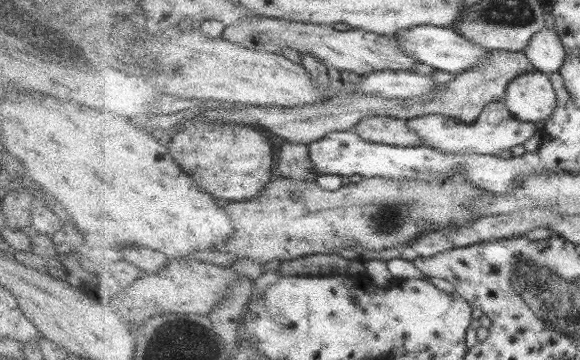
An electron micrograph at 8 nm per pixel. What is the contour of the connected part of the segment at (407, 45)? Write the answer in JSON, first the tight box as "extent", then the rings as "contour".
{"extent":[394,26,492,75],"contour":[[[420,26],[414,27],[412,30],[404,30],[394,37],[400,43],[402,51],[408,57],[418,61],[418,63],[428,65],[434,70],[440,70],[451,73],[453,75],[460,75],[474,66],[478,66],[480,62],[484,62],[492,52],[470,43],[468,39],[464,39],[462,35],[456,33],[452,26],[450,27],[436,27],[436,26]]]}

